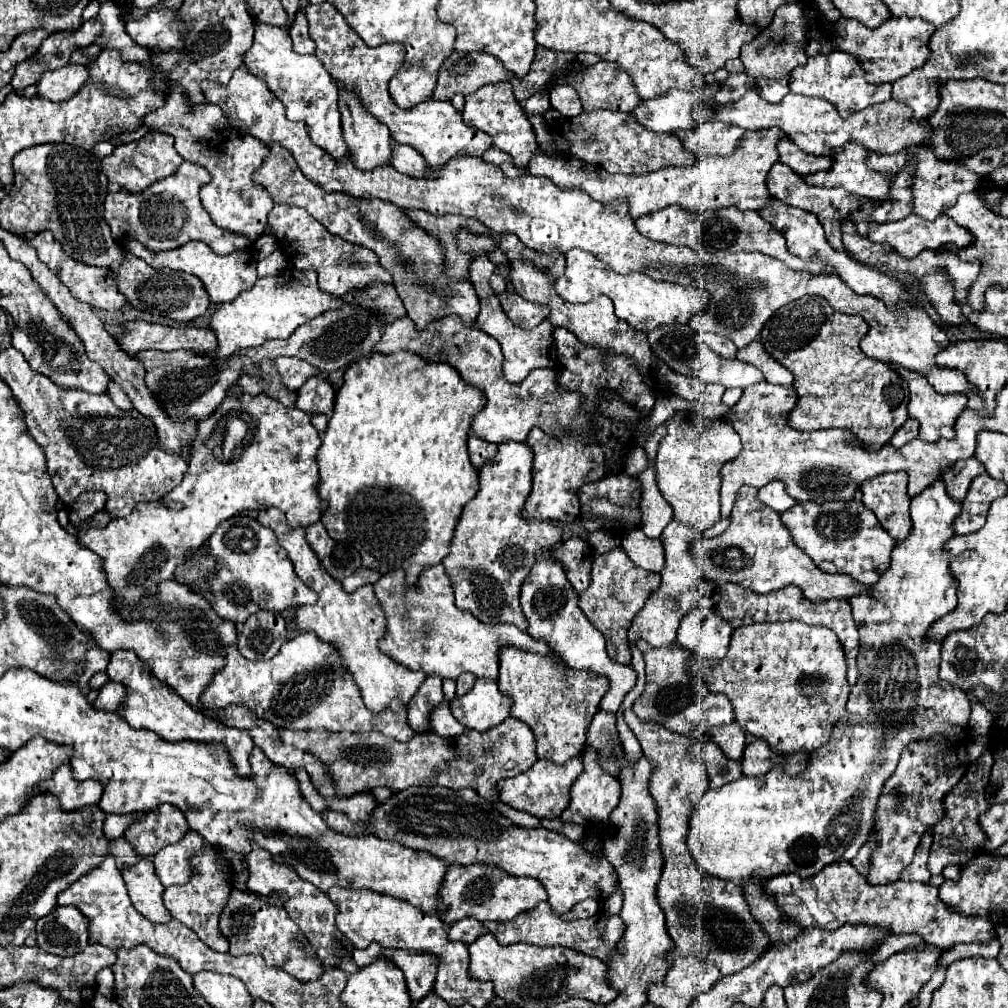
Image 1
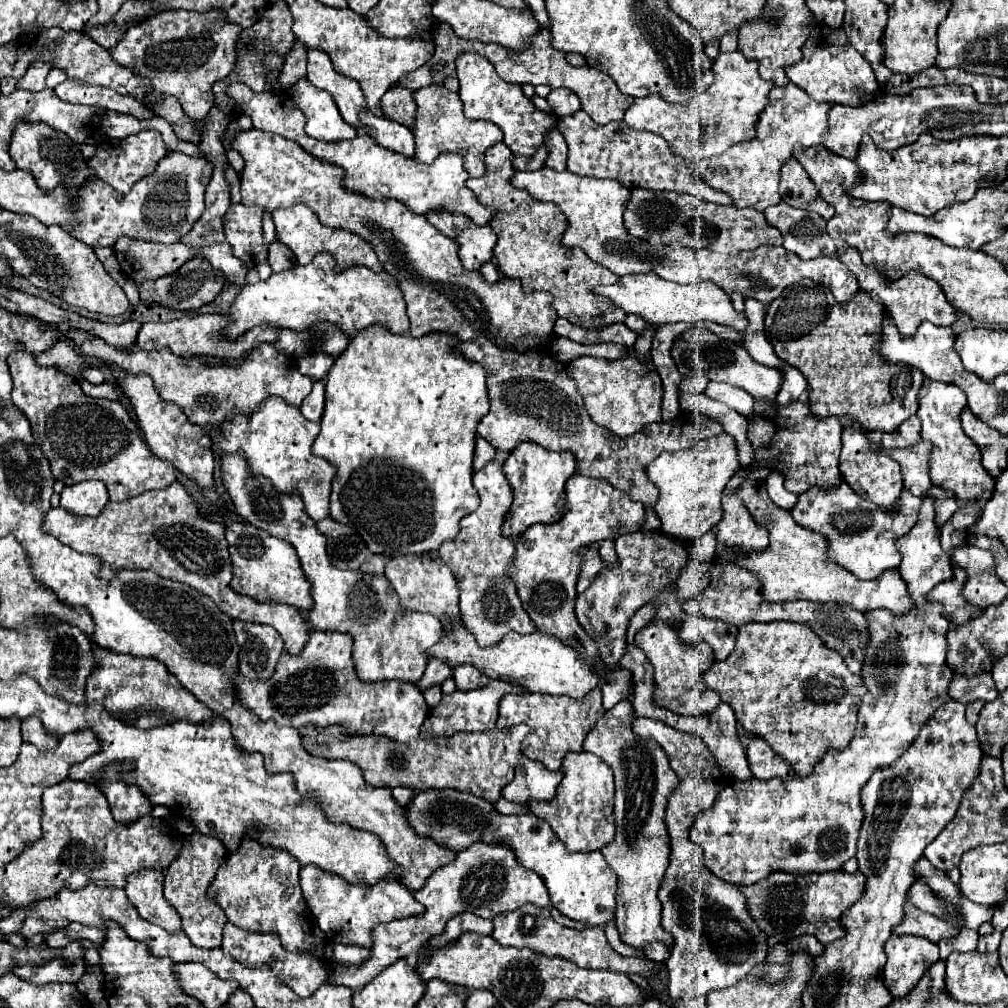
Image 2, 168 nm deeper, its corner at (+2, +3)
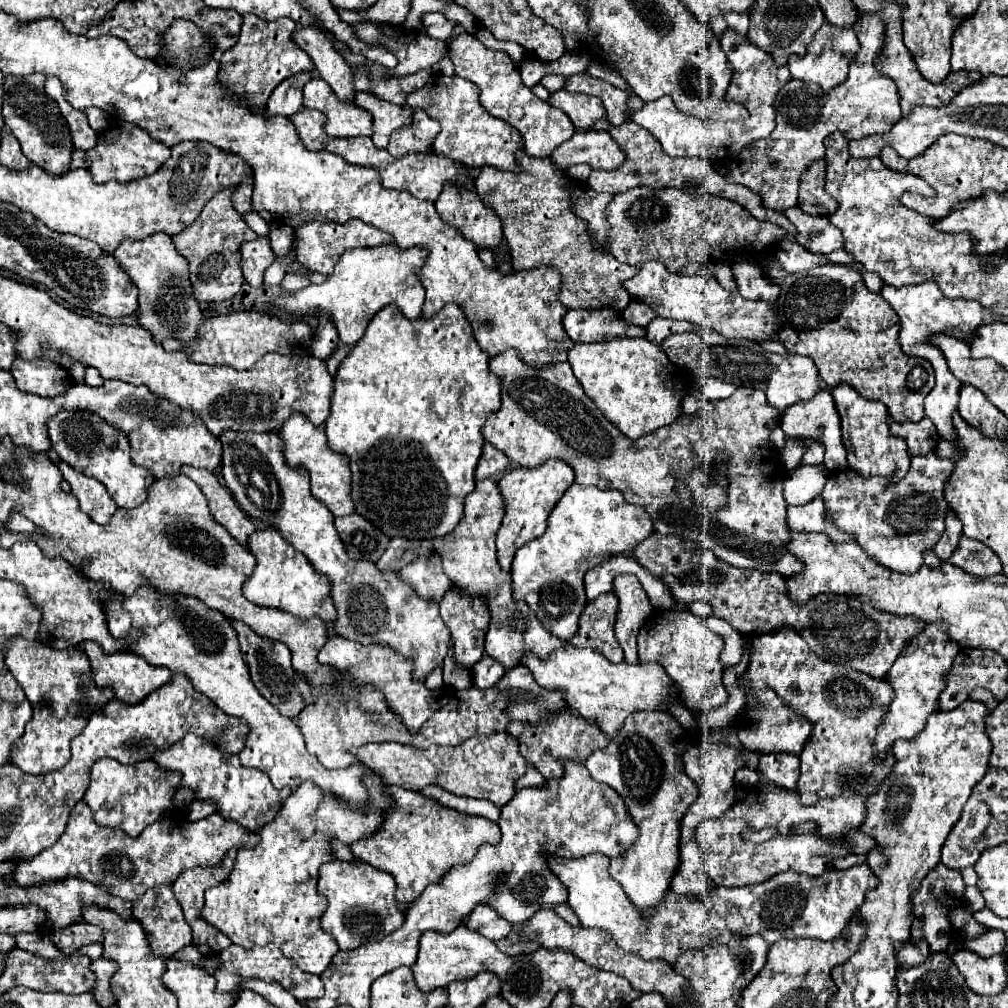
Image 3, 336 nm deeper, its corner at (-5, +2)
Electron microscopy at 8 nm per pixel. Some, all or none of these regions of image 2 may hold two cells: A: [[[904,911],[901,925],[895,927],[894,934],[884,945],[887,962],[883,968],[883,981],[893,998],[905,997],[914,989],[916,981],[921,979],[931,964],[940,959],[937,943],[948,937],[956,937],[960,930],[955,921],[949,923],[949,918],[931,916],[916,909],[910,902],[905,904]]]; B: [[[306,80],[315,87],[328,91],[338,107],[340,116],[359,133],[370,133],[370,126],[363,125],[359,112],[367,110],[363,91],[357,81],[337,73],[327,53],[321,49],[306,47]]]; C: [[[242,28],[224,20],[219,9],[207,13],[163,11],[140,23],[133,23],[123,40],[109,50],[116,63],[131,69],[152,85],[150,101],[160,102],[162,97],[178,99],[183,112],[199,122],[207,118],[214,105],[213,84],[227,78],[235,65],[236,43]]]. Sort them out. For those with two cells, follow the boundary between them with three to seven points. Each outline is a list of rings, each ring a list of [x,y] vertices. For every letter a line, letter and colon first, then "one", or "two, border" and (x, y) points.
A: two, border (894, 934), (910, 933), (921, 935), (936, 944)
B: one
C: one

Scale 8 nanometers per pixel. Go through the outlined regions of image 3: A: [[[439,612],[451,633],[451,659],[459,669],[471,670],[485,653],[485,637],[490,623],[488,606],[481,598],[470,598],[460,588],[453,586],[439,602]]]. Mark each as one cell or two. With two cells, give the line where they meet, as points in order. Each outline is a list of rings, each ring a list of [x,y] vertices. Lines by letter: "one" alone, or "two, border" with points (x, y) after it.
A: one

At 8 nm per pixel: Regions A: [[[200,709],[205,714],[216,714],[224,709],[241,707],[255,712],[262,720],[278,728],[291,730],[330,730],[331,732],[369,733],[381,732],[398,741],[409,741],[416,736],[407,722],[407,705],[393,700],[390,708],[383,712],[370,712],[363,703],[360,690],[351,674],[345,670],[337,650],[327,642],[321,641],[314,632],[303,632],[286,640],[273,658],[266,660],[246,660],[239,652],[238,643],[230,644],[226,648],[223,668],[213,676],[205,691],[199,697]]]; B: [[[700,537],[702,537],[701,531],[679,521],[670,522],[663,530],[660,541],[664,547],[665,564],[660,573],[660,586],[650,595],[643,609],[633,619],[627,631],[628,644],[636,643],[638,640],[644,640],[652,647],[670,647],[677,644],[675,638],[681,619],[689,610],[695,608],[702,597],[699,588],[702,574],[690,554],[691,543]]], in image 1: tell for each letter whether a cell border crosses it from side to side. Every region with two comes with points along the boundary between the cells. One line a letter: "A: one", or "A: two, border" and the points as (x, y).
A: one
B: one

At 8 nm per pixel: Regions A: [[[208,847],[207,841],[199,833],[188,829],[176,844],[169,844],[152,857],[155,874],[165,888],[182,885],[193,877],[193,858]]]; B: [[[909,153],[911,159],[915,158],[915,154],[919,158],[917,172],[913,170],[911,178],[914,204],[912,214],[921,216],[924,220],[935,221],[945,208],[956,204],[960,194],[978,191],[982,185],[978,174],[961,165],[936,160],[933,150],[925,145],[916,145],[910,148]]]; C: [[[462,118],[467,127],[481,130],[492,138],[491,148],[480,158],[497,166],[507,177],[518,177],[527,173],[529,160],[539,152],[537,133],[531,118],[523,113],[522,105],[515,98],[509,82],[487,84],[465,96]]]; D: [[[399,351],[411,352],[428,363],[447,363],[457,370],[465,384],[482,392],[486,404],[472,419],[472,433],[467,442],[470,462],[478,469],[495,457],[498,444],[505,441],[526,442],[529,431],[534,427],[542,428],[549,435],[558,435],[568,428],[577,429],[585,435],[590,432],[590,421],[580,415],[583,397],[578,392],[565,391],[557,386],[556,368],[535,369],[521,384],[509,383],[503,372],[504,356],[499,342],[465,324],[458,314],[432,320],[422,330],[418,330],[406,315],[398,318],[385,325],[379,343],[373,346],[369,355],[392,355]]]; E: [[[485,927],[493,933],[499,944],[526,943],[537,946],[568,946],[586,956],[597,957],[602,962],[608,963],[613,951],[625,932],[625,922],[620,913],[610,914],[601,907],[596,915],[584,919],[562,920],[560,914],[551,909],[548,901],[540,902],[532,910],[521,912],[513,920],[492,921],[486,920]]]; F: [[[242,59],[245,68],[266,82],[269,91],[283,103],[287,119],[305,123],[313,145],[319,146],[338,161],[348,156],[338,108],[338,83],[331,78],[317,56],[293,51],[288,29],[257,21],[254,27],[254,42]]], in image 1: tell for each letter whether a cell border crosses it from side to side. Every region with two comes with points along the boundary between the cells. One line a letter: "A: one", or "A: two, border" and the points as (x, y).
A: one
B: one
C: two, border (492, 145), (504, 151), (512, 160), (512, 163), (519, 169), (526, 170)
D: two, border (471, 434), (492, 441), (497, 445)
E: one
F: one

